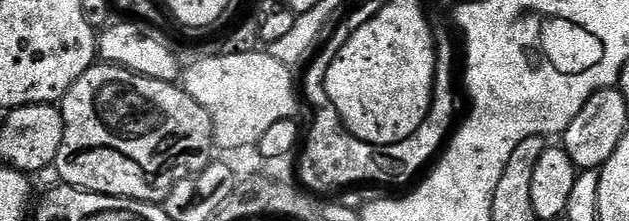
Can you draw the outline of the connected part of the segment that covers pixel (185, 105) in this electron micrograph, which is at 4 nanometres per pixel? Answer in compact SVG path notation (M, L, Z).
M118 65L90 67L61 100L65 137L53 171L68 187L162 204L178 179L207 166L213 151L209 113L178 82L166 83Z

